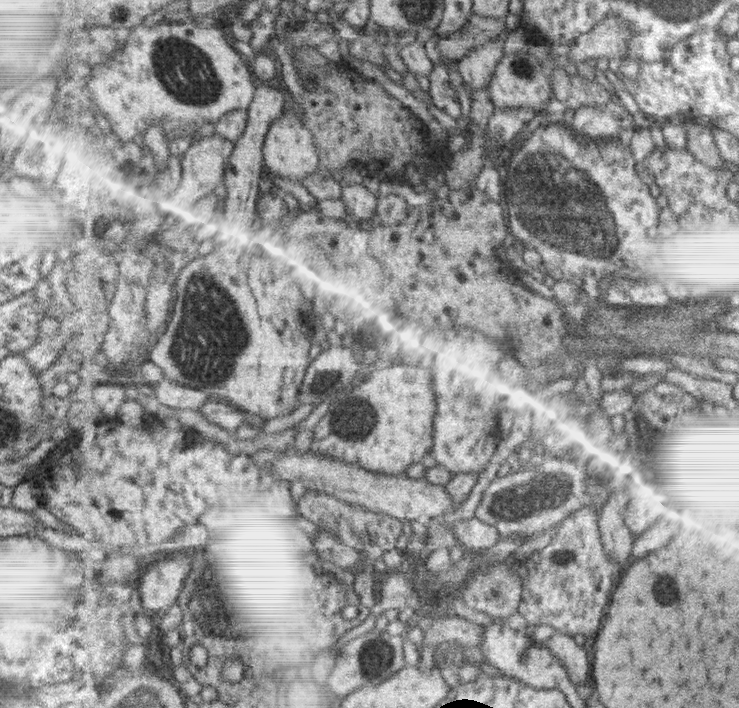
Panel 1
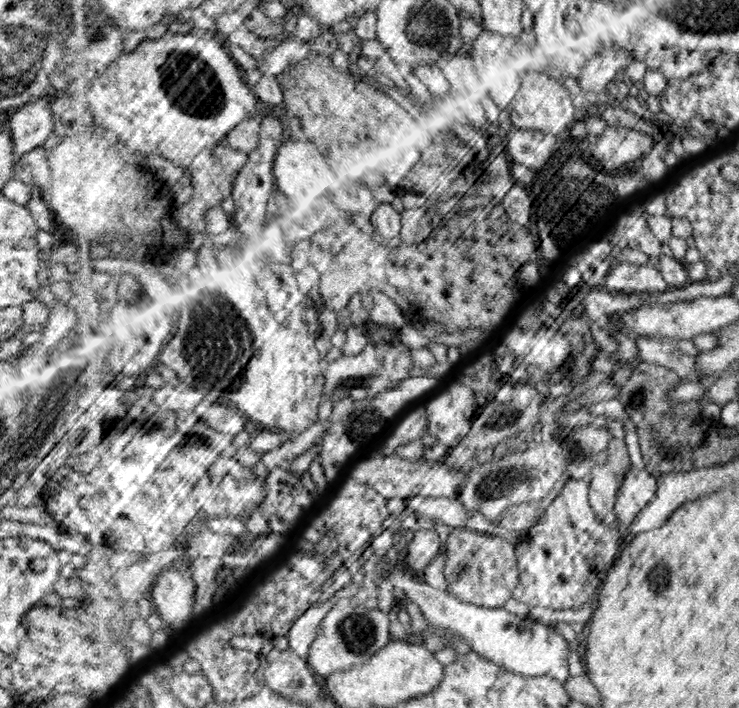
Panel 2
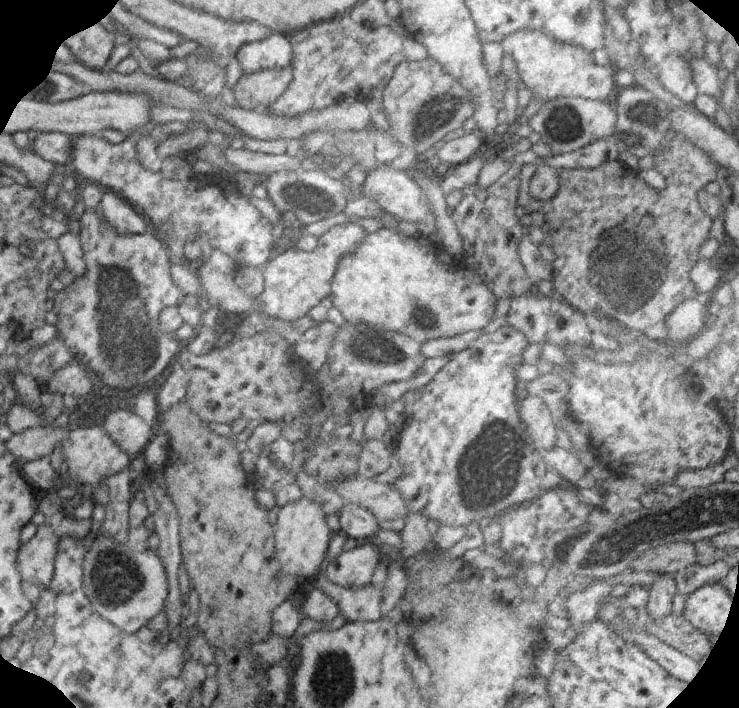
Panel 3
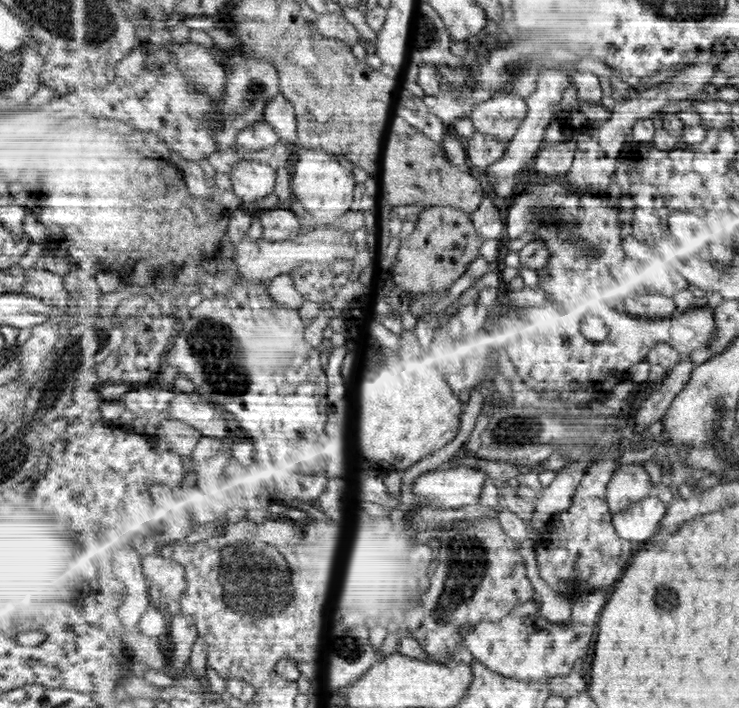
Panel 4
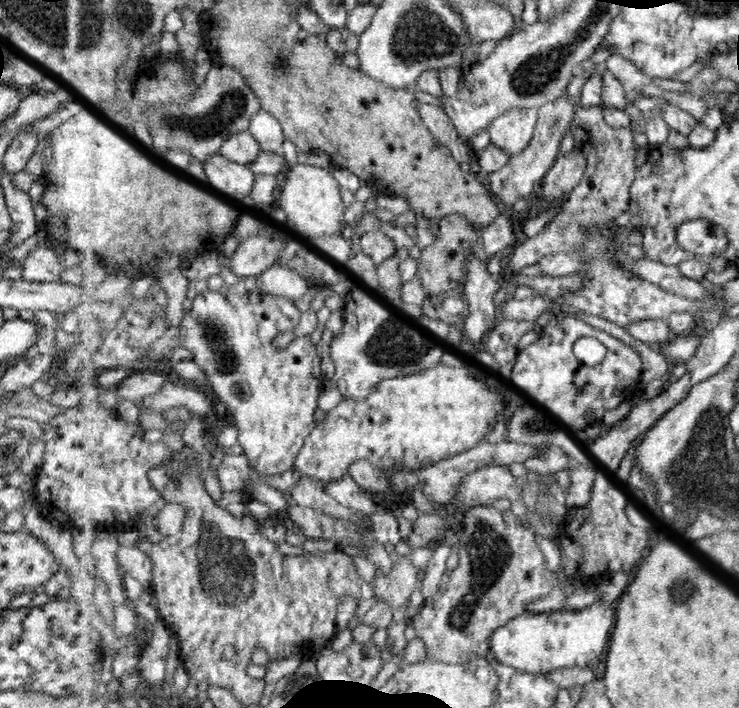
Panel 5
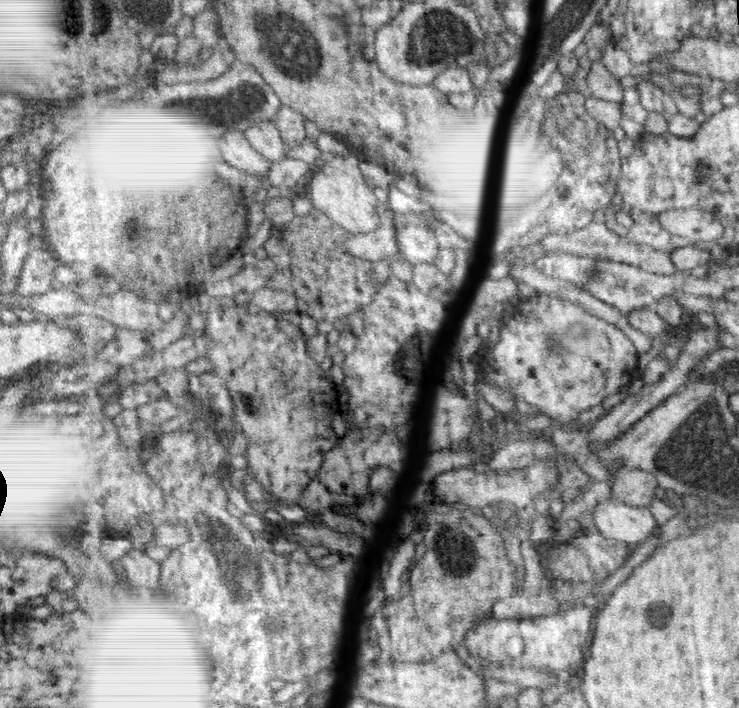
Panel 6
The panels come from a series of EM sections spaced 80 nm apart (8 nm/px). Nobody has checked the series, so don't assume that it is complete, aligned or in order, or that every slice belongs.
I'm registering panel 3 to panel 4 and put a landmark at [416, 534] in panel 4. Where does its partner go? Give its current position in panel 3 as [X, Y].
[441, 170]

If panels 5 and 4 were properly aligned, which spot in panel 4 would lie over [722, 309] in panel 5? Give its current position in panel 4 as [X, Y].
[728, 292]

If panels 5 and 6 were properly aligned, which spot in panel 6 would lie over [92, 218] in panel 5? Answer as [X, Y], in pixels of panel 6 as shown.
[91, 231]

